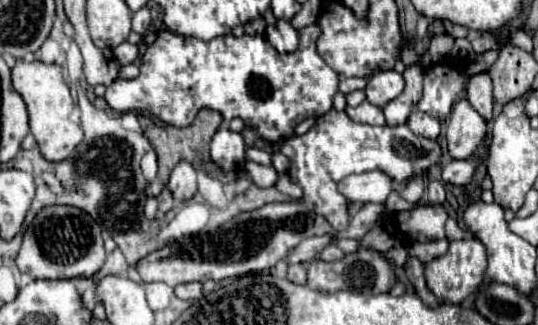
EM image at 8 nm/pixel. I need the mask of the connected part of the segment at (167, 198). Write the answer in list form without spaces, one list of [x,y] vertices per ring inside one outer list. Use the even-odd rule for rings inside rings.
[[[163,188],[161,194],[157,196],[157,200],[159,200],[159,212],[167,214],[173,208],[173,194],[169,192],[169,188]]]

